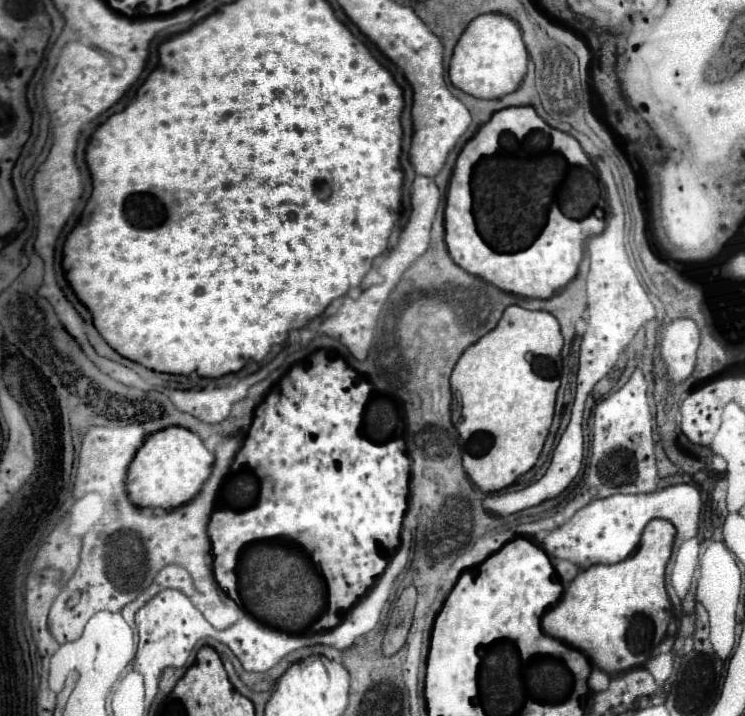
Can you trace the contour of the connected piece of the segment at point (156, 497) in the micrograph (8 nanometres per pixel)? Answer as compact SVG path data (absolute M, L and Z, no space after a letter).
M171 426L151 434L145 444L137 450L129 474L127 492L135 506L139 508L163 508L173 510L187 504L205 484L211 474L213 454L203 446L201 438L181 426Z

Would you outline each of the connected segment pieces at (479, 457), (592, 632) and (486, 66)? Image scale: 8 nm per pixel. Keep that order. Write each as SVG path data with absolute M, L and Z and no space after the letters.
M509 306L499 324L459 358L451 374L453 424L463 444L463 466L479 490L503 490L539 460L555 412L561 348L563 334L553 314Z
M661 518L651 520L643 530L639 548L629 558L611 566L597 564L583 570L563 592L561 600L543 616L541 620L543 632L551 638L569 644L571 648L577 648L591 660L595 668L607 674L625 672L627 668L643 666L651 658L653 650L665 638L669 616L671 616L671 600L665 590L665 566L671 556L673 536L675 536L675 526L671 522Z
M503 14L477 16L459 38L449 64L451 84L475 98L501 98L519 88L527 72L527 48L515 20Z

